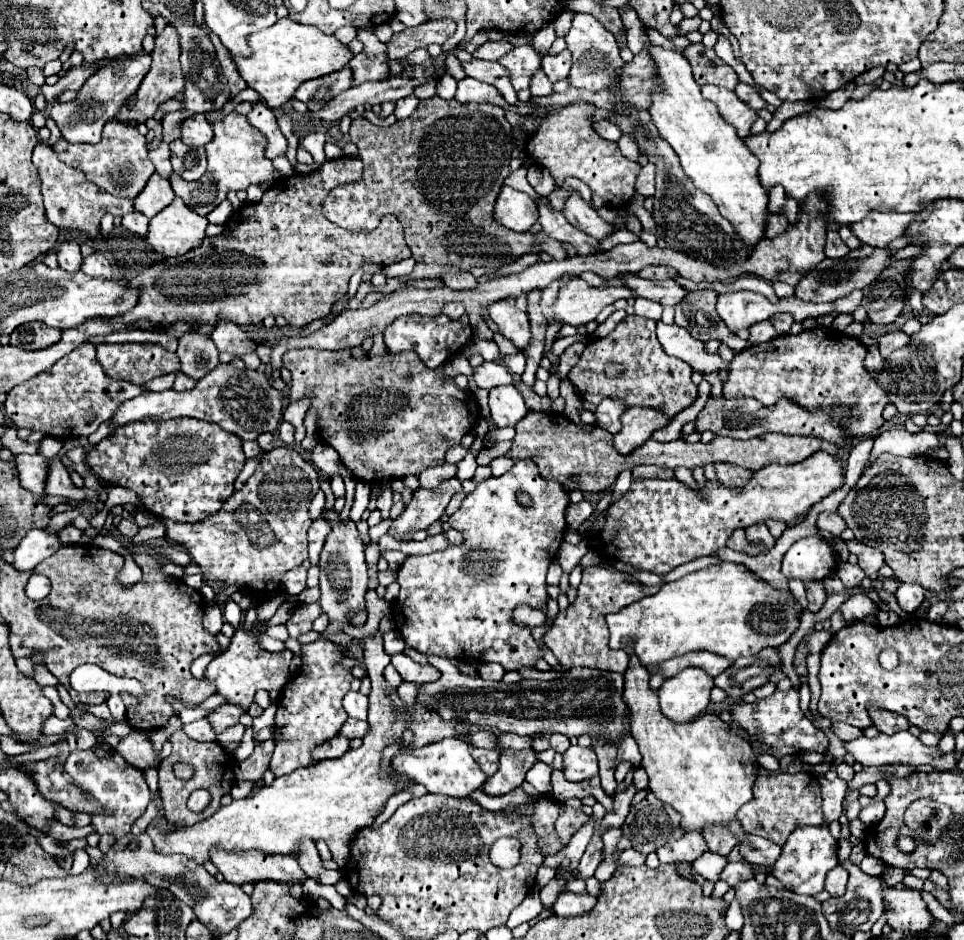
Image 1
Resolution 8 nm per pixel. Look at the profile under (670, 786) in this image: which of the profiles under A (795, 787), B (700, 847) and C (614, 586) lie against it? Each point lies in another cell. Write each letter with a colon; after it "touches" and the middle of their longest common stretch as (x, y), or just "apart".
A: touches (745, 803)
B: touches (694, 830)
C: touches (627, 664)

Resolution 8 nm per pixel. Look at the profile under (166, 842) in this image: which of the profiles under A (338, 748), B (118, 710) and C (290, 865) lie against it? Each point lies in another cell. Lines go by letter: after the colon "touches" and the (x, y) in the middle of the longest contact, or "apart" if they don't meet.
A: touches (331, 758)
B: apart
C: touches (247, 850)

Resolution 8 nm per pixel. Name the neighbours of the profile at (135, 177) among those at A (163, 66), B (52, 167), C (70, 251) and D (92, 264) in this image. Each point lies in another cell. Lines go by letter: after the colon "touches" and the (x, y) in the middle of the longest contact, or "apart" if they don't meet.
A: touches (124, 122)
B: touches (86, 177)
C: apart
D: apart

